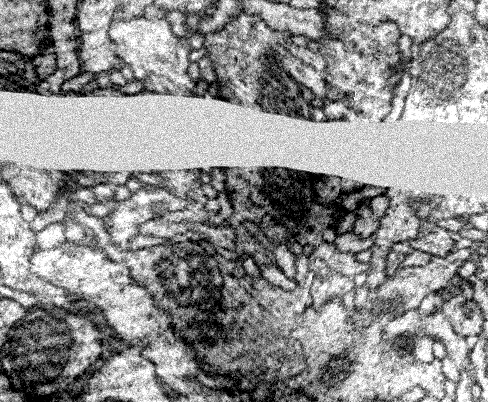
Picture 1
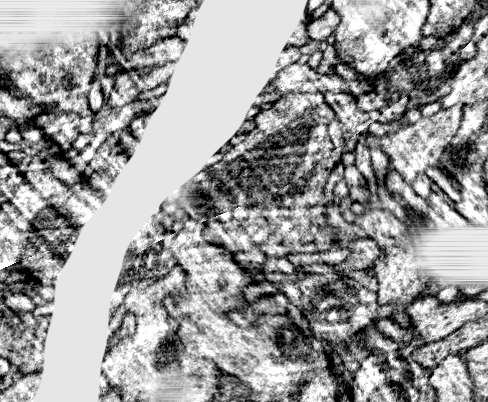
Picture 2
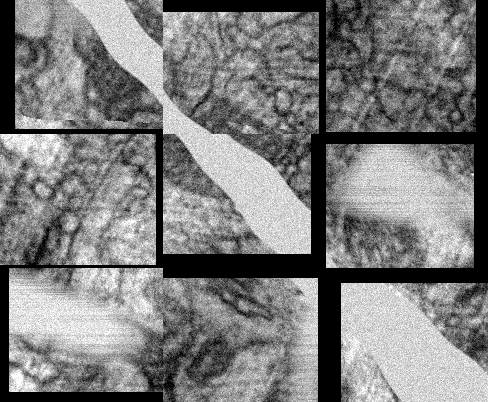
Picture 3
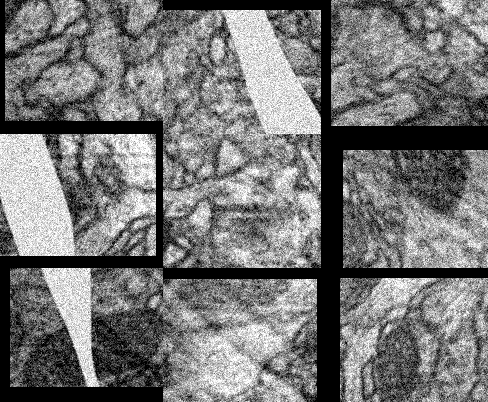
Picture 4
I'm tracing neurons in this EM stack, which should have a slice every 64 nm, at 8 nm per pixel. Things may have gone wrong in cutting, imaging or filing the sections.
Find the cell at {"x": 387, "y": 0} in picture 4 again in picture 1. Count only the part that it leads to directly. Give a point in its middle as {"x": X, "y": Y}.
{"x": 50, "y": 237}

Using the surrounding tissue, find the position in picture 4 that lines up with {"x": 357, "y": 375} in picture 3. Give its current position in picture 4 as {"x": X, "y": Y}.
{"x": 229, "y": 345}

